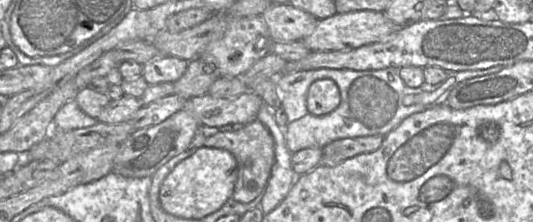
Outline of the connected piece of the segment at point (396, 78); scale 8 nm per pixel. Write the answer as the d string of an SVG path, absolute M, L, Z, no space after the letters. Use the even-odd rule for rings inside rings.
M493 66L482 70L447 72L447 79L438 84L424 82L417 88L409 87L399 75L399 69L357 71L351 69L319 68L298 72L284 72L275 79L281 106L288 116L285 143L291 153L305 148L323 148L334 140L370 135L385 136L408 116L446 104L451 90L460 82L494 74L507 66ZM319 79L331 79L339 87L341 102L332 112L315 116L307 109L310 85Z

